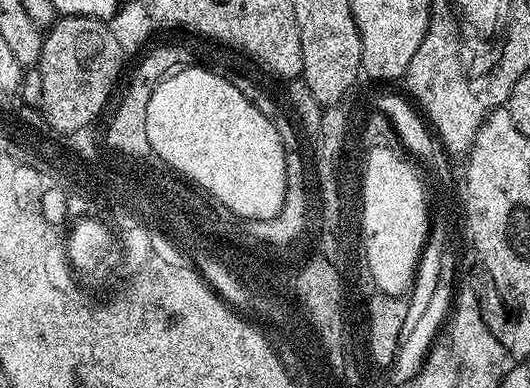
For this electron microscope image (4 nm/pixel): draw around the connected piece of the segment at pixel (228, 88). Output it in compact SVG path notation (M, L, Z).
M189 65L183 69L175 70L167 78L160 80L160 84L154 89L154 93L150 97L150 101L146 105L146 127L151 135L151 144L154 145L154 154L157 160L171 161L177 165L179 171L188 171L193 174L201 183L215 189L225 202L228 202L233 209L243 210L246 213L271 213L280 207L280 190L285 187L285 168L286 168L286 148L280 142L277 124L269 116L258 110L253 105L247 94L243 90L239 91L234 84L228 79L223 79L220 75L215 75L212 71L207 71L204 67L196 67L197 65Z

